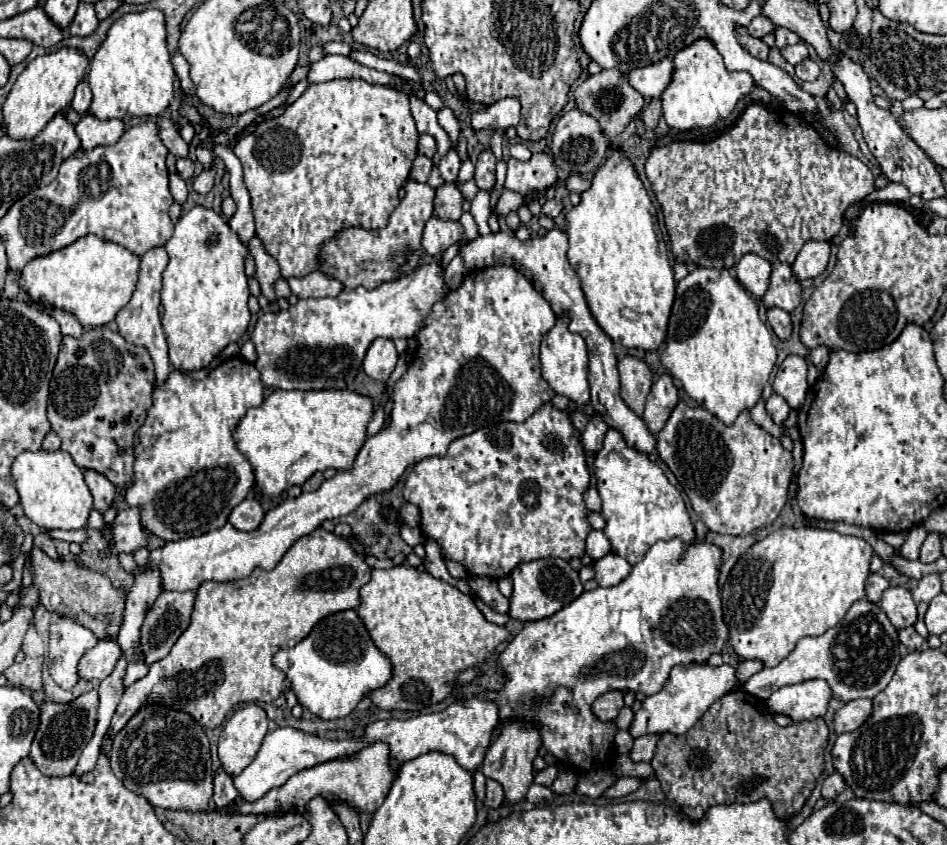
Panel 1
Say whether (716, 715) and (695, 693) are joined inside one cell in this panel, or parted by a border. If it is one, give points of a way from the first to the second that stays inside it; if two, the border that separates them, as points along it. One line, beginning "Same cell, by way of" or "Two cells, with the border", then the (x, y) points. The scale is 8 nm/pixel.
Two cells, with the border (661, 734), (670, 732), (676, 735), (683, 735), (687, 733), (716, 701), (719, 701), (730, 691), (735, 690)

